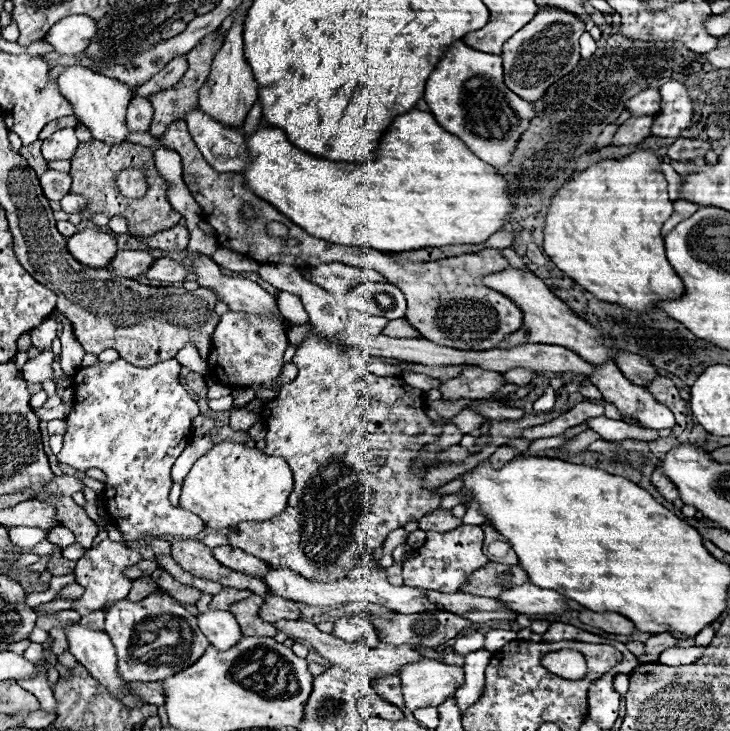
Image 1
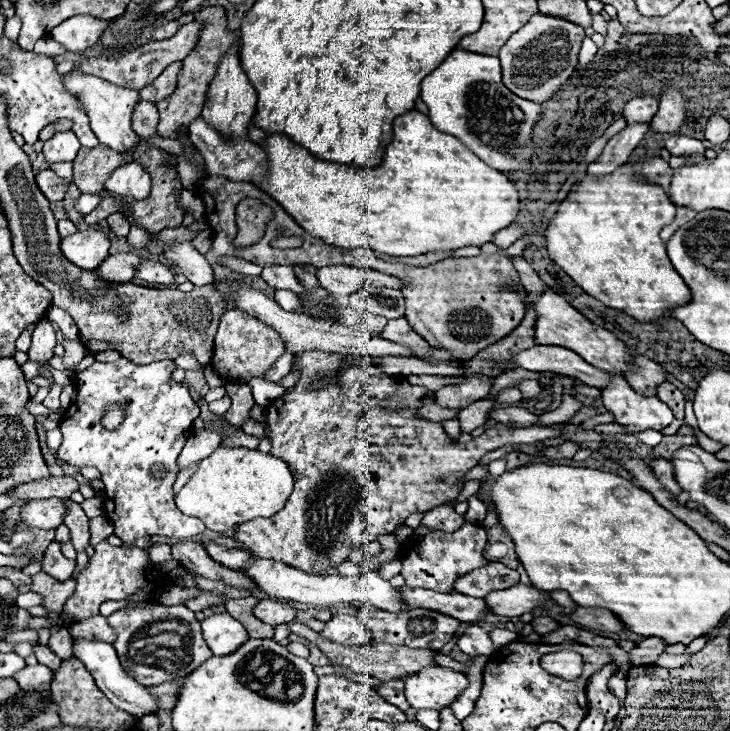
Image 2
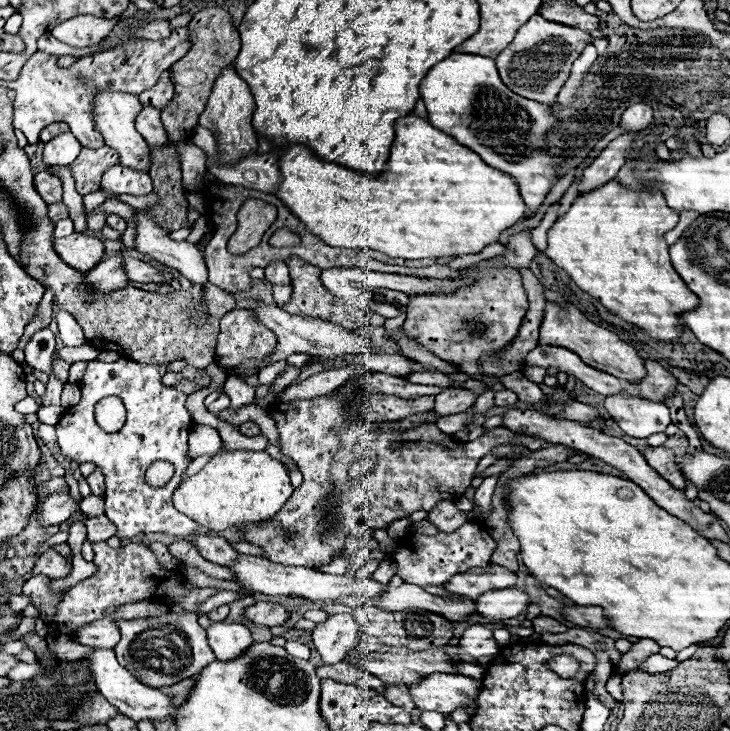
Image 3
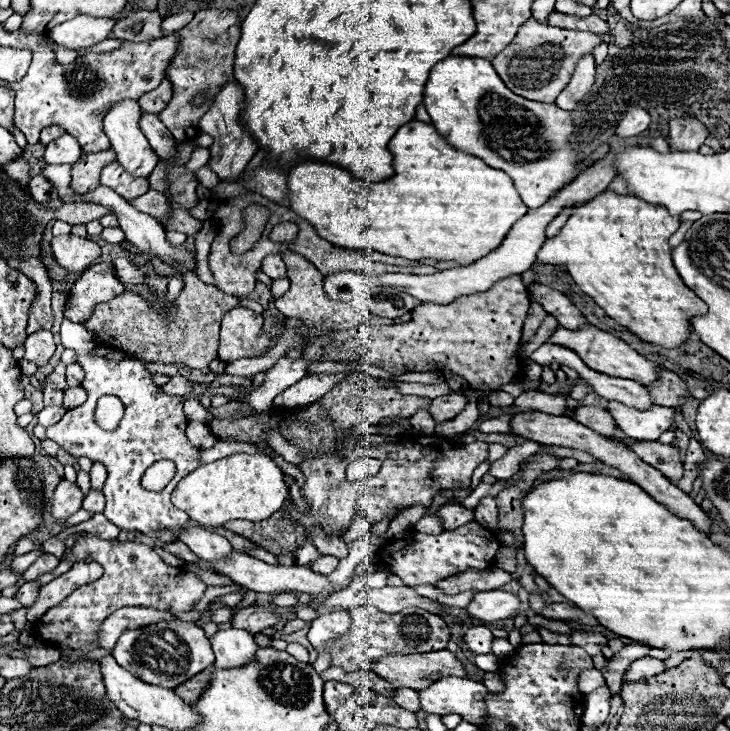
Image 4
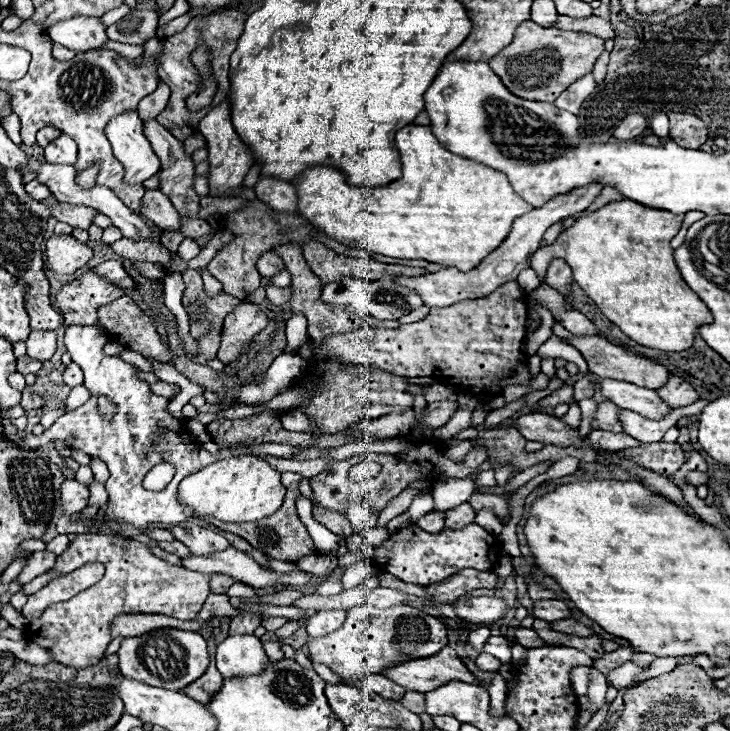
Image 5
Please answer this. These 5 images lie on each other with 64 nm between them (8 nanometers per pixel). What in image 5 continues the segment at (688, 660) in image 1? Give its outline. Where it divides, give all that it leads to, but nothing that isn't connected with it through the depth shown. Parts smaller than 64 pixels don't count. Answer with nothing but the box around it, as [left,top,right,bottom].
[610,662,650,690]

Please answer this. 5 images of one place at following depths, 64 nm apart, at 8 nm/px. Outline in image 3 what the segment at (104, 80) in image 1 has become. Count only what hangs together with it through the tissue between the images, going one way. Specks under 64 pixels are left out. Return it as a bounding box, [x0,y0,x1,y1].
[94,90,150,172]

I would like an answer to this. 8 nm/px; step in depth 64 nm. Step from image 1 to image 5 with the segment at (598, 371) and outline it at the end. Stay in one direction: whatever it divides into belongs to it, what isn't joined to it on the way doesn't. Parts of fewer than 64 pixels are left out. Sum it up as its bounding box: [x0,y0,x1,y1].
[618,399,708,444]

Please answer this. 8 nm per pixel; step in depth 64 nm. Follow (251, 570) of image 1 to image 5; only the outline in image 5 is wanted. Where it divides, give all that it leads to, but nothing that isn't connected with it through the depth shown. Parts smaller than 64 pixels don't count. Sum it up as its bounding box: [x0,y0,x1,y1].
[168,522,230,556]

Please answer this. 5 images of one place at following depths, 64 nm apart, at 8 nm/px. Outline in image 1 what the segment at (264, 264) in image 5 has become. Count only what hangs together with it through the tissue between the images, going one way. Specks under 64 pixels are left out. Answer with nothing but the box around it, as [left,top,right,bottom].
[226,264,442,580]

